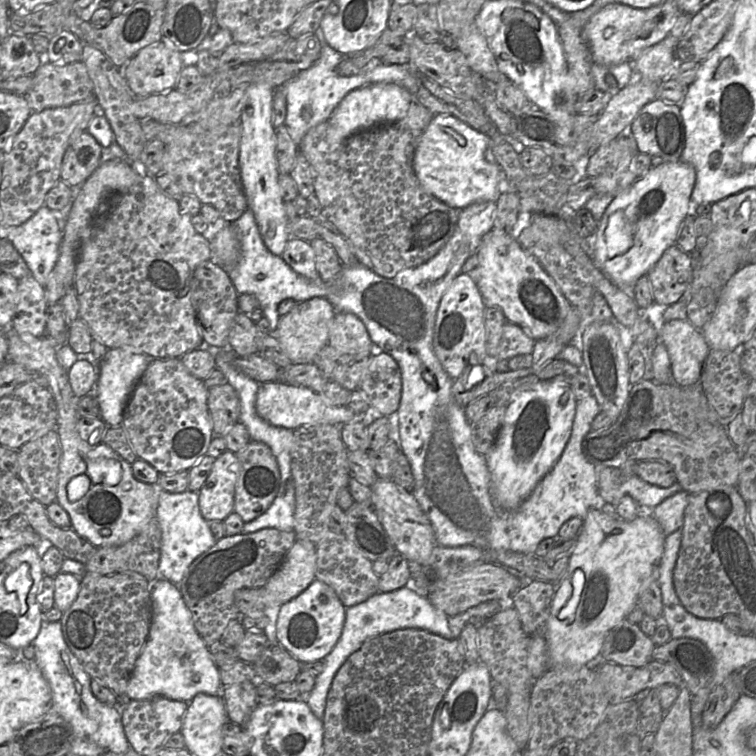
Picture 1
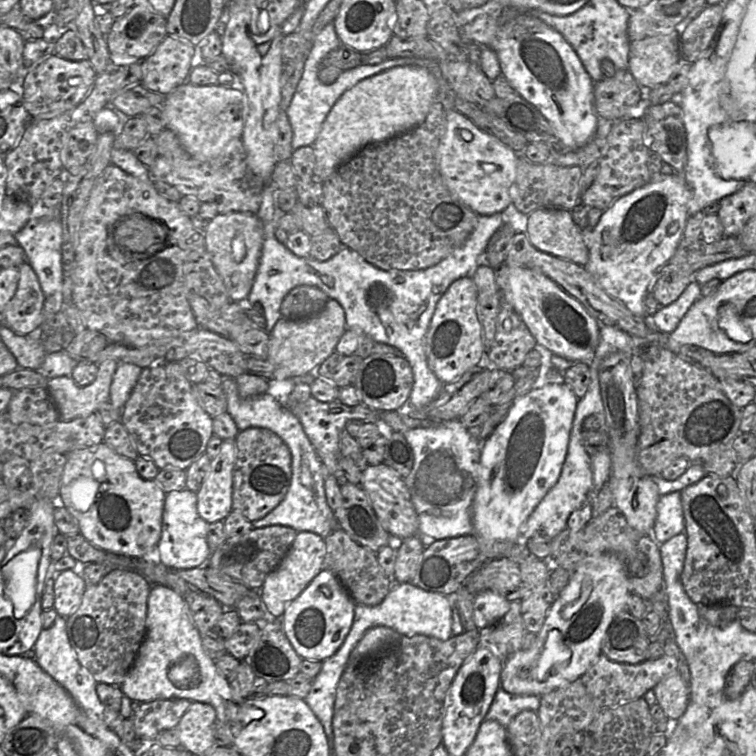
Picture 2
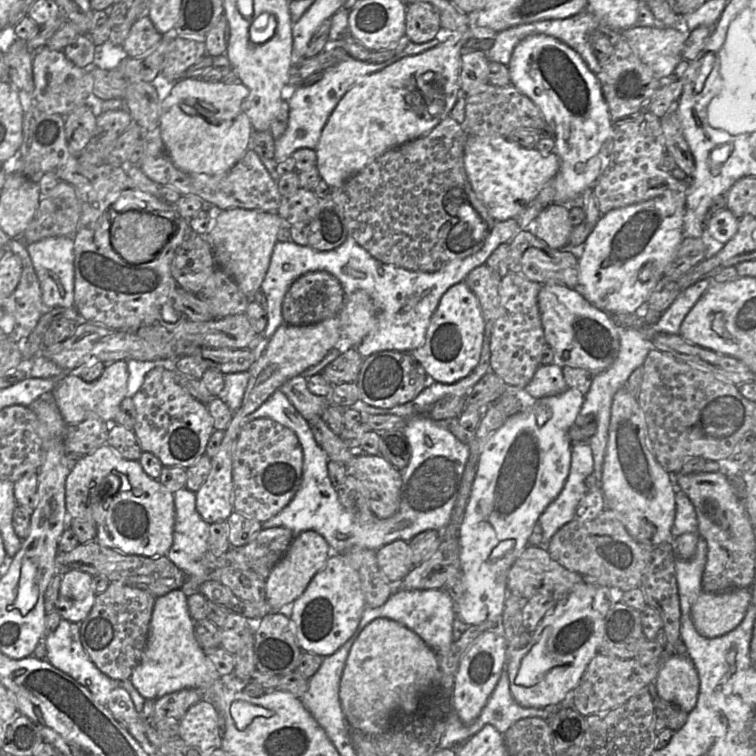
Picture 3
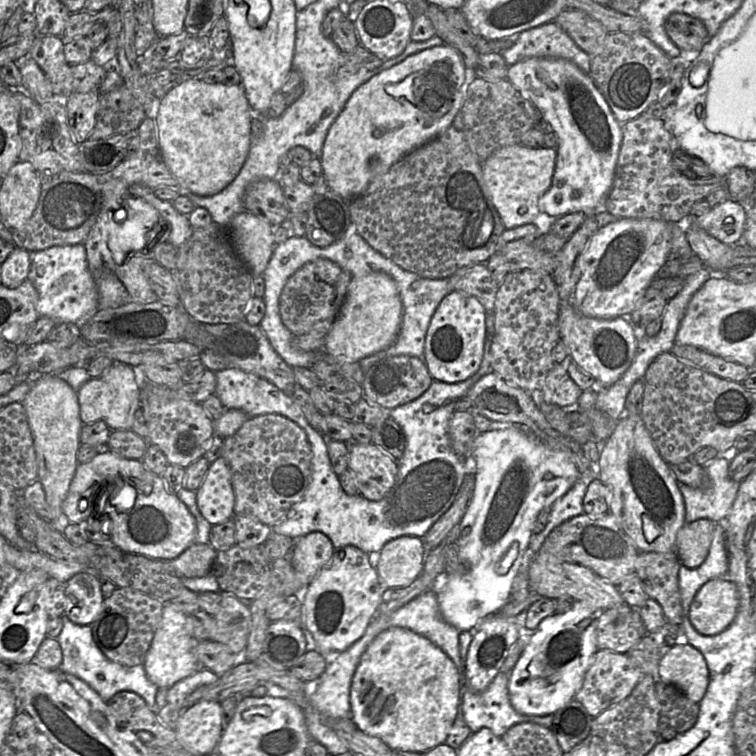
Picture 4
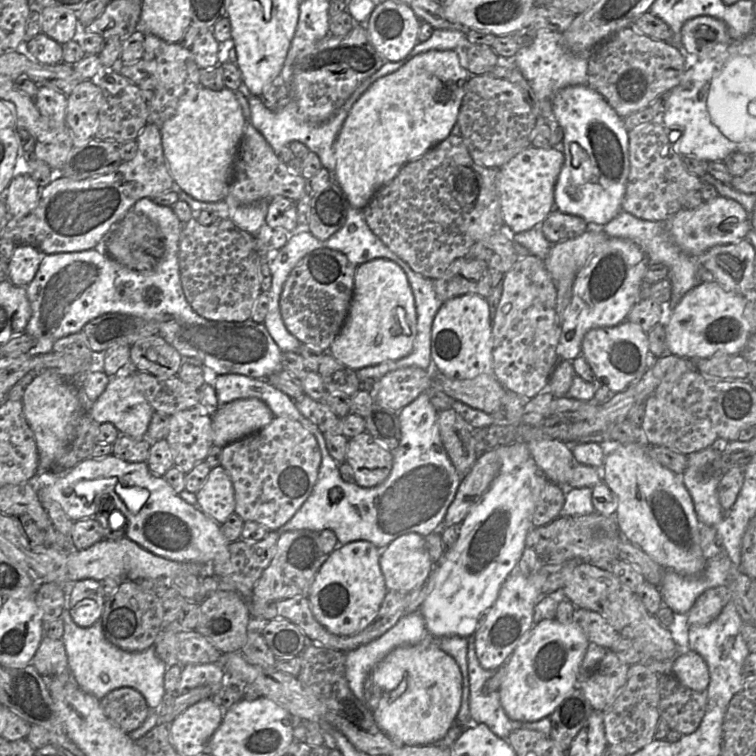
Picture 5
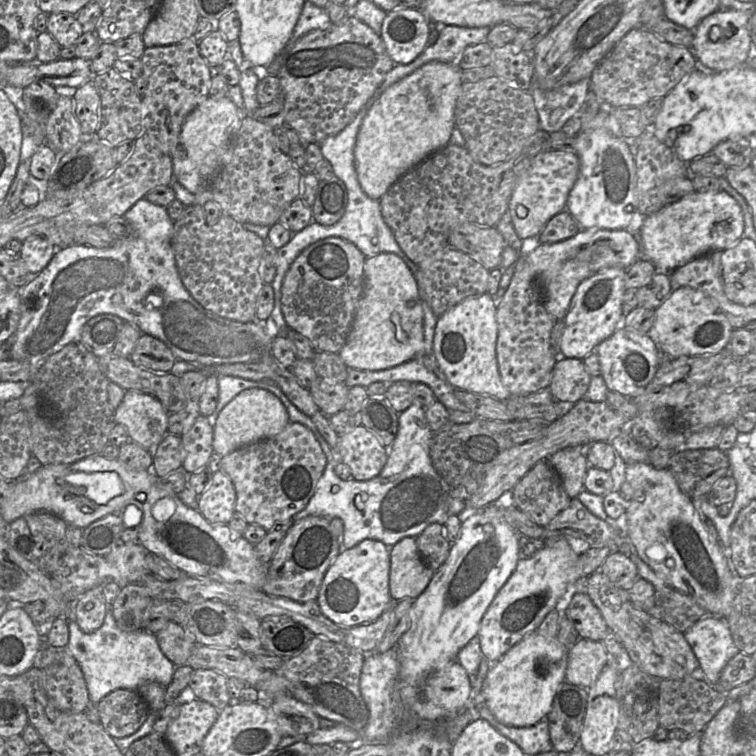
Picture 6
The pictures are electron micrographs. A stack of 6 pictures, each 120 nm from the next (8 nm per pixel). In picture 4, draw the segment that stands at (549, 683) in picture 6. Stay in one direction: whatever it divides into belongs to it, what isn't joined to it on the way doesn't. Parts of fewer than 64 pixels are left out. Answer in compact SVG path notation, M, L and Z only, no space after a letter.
M572 607L564 614L554 614L541 621L531 636L522 655L509 675L508 692L513 708L524 715L554 715L574 699L582 686L584 676L599 650L596 627L604 610L588 607Z

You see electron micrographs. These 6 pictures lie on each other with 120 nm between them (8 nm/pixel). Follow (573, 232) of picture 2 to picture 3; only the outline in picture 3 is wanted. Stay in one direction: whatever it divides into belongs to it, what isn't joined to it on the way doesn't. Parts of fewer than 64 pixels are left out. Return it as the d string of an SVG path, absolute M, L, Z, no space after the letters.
M549 204L537 215L534 235L549 247L568 246L573 226L569 220L569 204Z

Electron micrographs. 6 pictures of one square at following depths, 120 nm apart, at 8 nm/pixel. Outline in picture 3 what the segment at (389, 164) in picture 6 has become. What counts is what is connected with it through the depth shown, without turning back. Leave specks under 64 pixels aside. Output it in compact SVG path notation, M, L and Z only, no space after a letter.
M471 26L463 32L450 32L443 43L419 55L404 58L380 72L361 78L353 85L330 115L315 149L316 168L330 188L342 186L375 158L390 149L427 135L449 116L460 91L461 50L471 38L492 38L495 32Z

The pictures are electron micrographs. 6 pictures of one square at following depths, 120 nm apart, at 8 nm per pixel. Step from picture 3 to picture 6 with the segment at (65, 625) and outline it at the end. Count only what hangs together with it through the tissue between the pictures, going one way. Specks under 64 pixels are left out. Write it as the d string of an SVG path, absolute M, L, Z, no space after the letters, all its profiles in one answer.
M110 605L102 626L92 633L83 632L73 619L67 620L69 641L66 649L81 667L91 704L97 705L116 689L137 690L146 682L158 682L168 687L172 682L176 666L161 651L156 635L145 630L122 631L116 624Z

